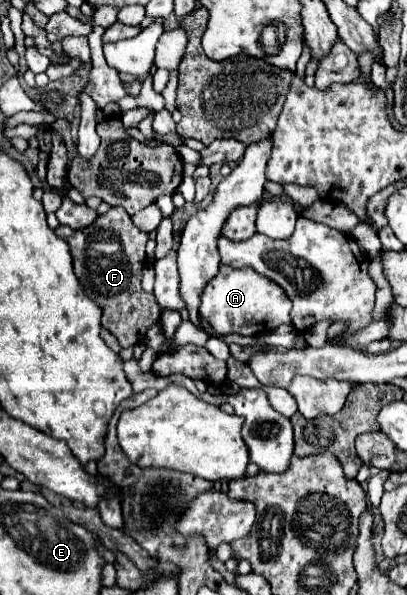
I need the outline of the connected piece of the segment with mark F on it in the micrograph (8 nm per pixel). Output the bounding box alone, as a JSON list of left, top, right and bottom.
[55,205,159,349]

